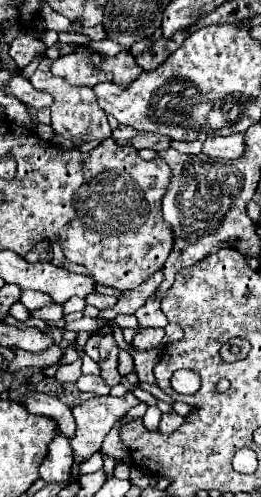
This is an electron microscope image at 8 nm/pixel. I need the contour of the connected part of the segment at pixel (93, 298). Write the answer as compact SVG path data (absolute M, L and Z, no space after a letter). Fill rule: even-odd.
M90 293L85 297L86 304L97 307L98 309L106 309L112 307L117 302L115 296L108 296L101 293Z

